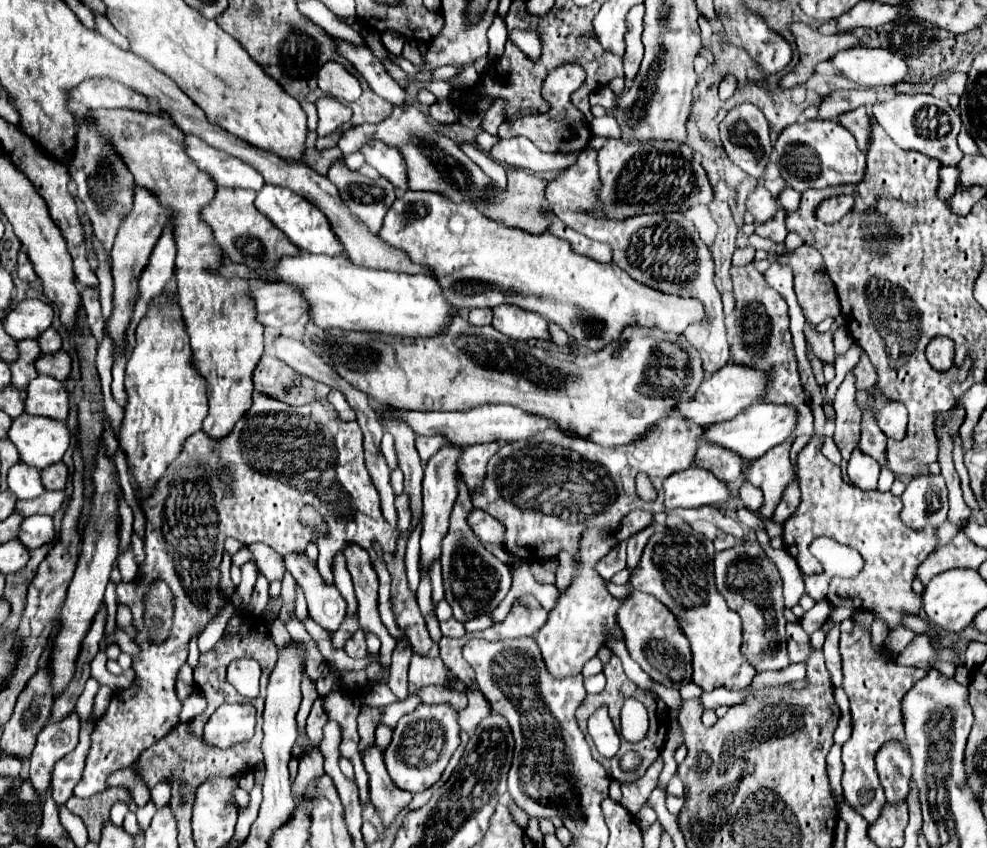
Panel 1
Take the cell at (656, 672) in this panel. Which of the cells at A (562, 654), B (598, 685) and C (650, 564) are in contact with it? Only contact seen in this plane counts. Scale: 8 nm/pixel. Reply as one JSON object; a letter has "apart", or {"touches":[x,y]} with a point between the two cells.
{"A":{"touches":[618,624]},"B":"apart","C":{"touches":[675,616]}}

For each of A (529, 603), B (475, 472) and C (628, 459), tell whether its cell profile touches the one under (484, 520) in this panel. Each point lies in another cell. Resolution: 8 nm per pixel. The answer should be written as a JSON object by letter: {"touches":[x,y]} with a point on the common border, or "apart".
{"A":"apart","B":"apart","C":{"touches":[494,519]}}

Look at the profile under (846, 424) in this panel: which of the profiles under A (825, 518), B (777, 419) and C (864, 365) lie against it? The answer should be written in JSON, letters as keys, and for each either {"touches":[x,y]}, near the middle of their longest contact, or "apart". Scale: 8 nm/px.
{"A":{"touches":[834,428]},"B":"apart","C":{"touches":[855,379]}}

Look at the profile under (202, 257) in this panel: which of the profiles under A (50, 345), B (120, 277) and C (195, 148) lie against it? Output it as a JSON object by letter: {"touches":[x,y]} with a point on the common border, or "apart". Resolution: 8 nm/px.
{"A":"apart","B":{"touches":[157,200]},"C":{"touches":[197,164]}}

